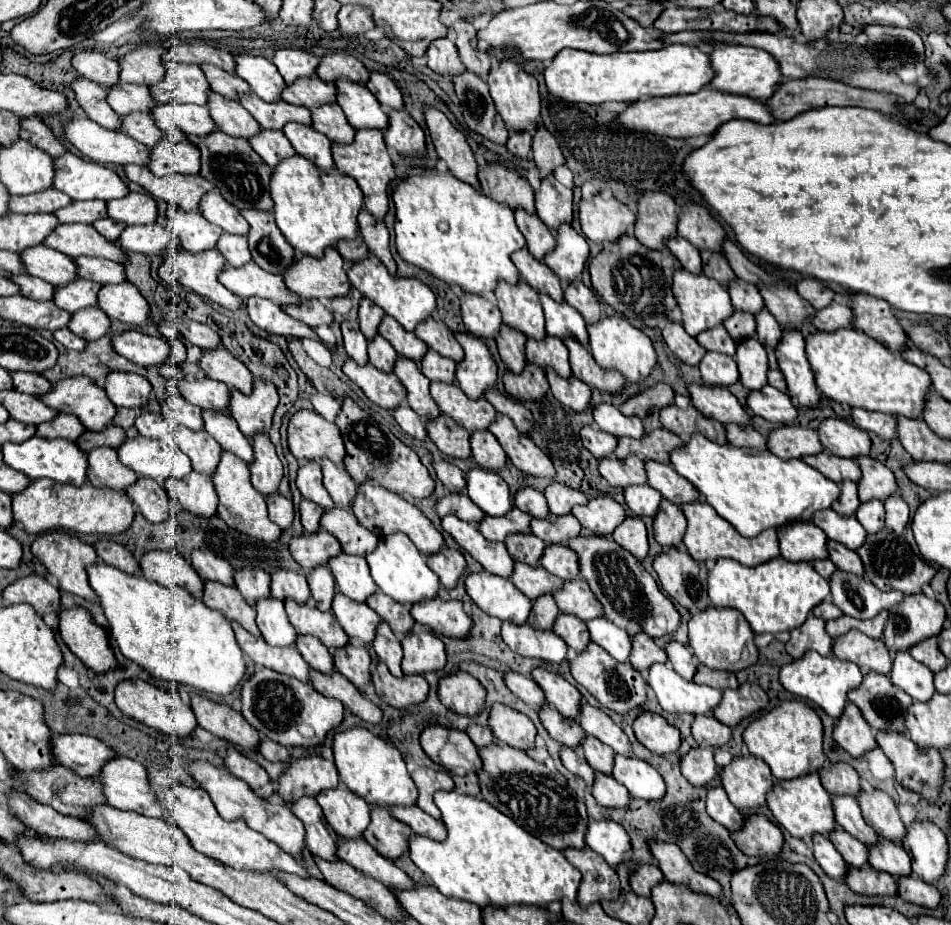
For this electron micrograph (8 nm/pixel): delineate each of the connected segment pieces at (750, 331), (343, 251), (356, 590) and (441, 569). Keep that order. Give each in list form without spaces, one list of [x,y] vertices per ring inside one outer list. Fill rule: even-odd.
[[[734,312],[726,322],[724,322],[724,328],[728,330],[728,334],[738,342],[738,340],[744,340],[744,338],[754,338],[754,332],[756,332],[756,320],[752,314],[746,314],[746,312]]]
[[[356,238],[354,242],[340,242],[336,248],[338,248],[338,252],[340,252],[340,256],[344,258],[346,264],[362,262],[370,254],[368,248],[366,248],[366,244],[362,242],[362,238]]]
[[[342,554],[342,556],[332,558],[328,562],[328,566],[336,578],[338,590],[344,596],[364,604],[368,600],[368,596],[372,596],[372,592],[378,592],[378,586],[374,584],[374,580],[370,576],[366,558]]]
[[[444,546],[438,554],[428,556],[428,566],[438,574],[440,582],[450,590],[458,584],[462,574],[466,572],[466,560],[460,550],[452,550]]]

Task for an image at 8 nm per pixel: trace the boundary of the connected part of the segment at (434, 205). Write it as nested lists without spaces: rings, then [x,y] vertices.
[[[410,170],[408,178],[394,190],[392,200],[396,206],[396,248],[402,260],[426,270],[448,286],[458,286],[466,294],[488,296],[500,280],[518,284],[520,272],[510,260],[510,254],[522,250],[526,240],[516,226],[514,212],[506,204],[498,204],[452,174],[440,174],[436,170]]]

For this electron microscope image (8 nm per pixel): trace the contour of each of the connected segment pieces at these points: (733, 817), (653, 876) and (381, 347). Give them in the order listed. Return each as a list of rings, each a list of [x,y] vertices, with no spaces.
[[[708,788],[706,810],[730,832],[738,832],[740,828],[744,828],[744,816],[734,808],[734,804],[730,804],[724,788]]]
[[[642,864],[642,866],[636,866],[634,868],[634,874],[630,878],[630,884],[632,884],[632,890],[638,894],[638,896],[646,896],[650,898],[652,896],[652,888],[656,884],[664,882],[664,876],[660,872],[658,866],[654,864]]]
[[[380,334],[368,344],[368,356],[370,356],[370,364],[386,374],[394,370],[394,364],[398,360],[398,354],[394,352],[394,348]]]

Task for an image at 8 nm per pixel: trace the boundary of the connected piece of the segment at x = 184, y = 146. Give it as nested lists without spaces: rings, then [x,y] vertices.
[[[174,138],[162,140],[162,144],[150,150],[148,168],[156,176],[180,174],[200,174],[200,152],[188,142],[178,142]]]

